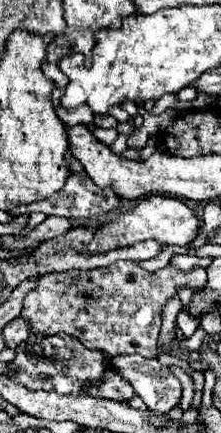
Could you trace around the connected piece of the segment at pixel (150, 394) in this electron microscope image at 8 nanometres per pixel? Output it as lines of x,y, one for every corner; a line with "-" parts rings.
133,354
117,356
117,360
113,360
113,368
131,382
135,394
143,398
151,412
169,414
171,408
179,406
181,382
167,366
161,366
157,358
147,360

